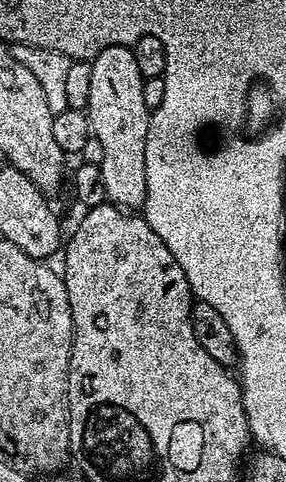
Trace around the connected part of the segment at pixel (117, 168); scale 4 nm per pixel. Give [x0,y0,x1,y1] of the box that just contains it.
[87,46,151,208]

